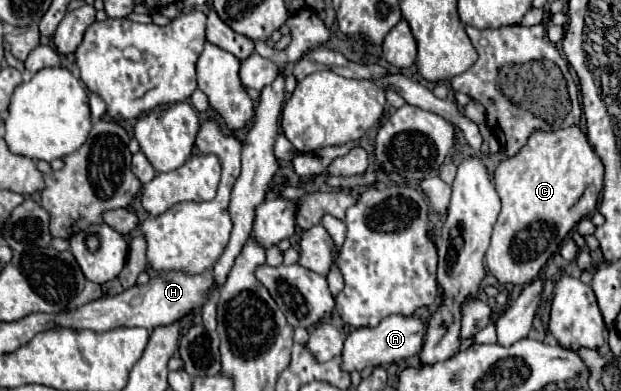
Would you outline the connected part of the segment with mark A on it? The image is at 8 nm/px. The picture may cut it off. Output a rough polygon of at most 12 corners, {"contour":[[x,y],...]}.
{"contour":[[383,318],[353,330],[343,370],[389,366],[423,348],[429,318]]}

